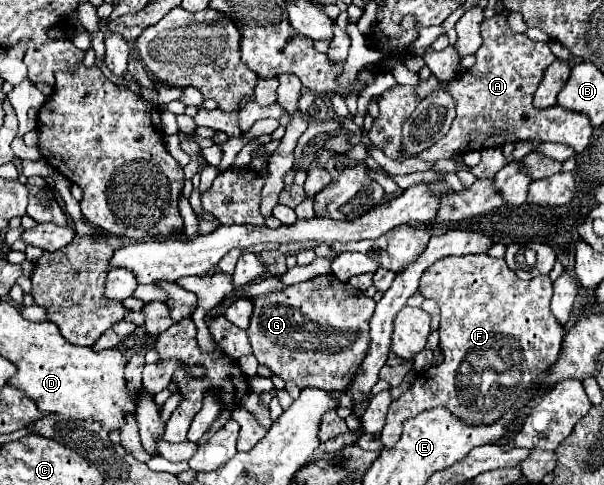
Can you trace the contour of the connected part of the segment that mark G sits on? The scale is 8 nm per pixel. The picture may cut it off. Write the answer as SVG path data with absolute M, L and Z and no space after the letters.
M317 275L309 281L251 299L253 315L247 337L259 365L269 367L285 383L343 391L369 349L369 321L375 301L335 275Z

